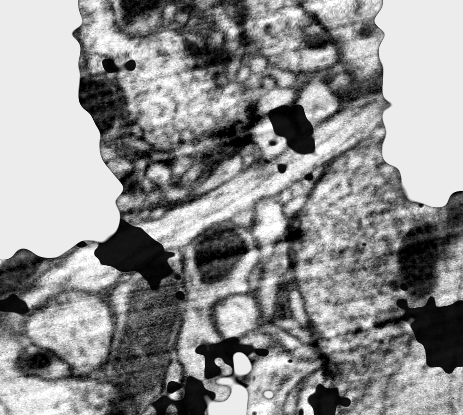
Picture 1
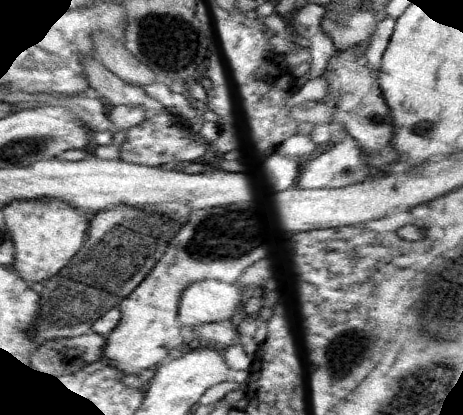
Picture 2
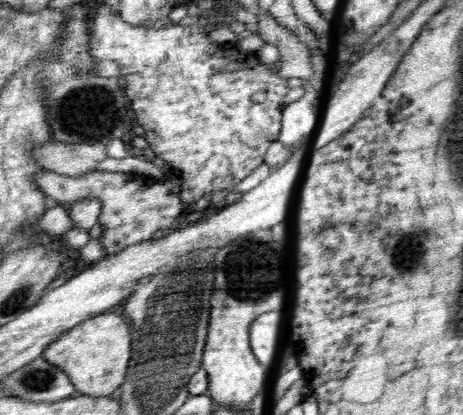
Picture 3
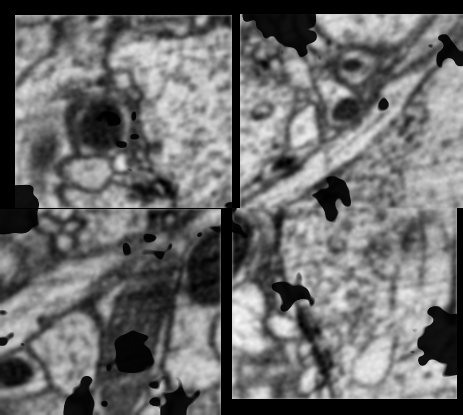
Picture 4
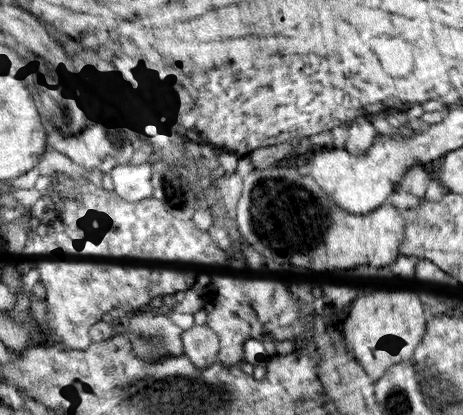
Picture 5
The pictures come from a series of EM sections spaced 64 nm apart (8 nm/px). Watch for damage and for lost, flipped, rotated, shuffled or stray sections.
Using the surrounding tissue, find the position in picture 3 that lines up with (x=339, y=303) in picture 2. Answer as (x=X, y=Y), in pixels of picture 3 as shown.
(x=379, y=209)

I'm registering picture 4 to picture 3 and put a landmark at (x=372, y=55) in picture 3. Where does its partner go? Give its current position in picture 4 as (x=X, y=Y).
(x=401, y=74)

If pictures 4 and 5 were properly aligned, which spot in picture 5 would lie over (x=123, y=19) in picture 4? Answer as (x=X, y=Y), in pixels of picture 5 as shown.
(x=37, y=346)

